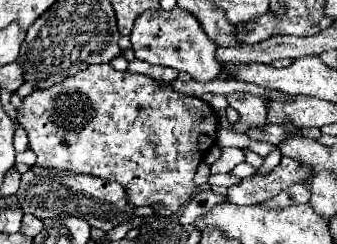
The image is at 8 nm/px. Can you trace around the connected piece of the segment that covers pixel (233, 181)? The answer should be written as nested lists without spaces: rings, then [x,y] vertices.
[[[225,173],[225,175],[211,175],[209,177],[209,185],[223,185],[223,187],[231,187],[231,185],[237,185],[241,183],[243,179],[231,175],[231,173]]]

